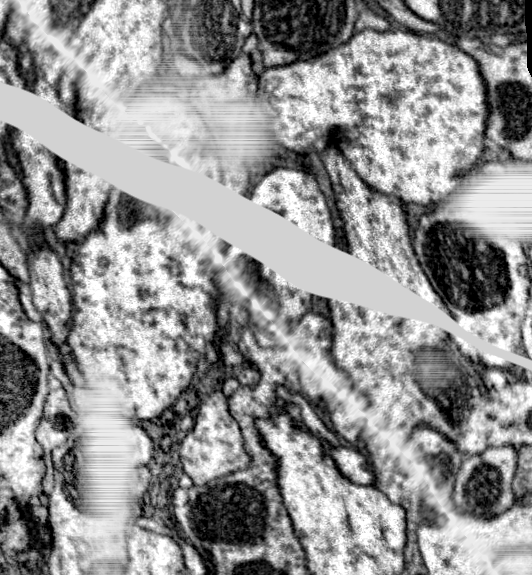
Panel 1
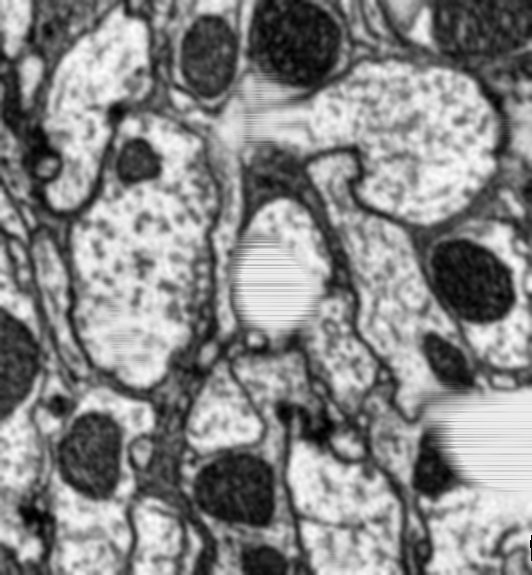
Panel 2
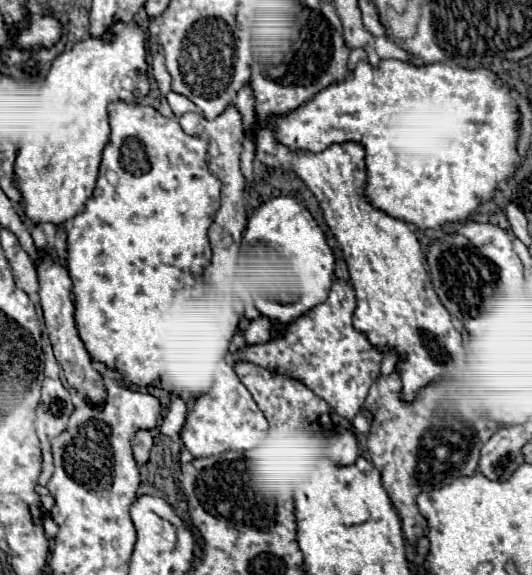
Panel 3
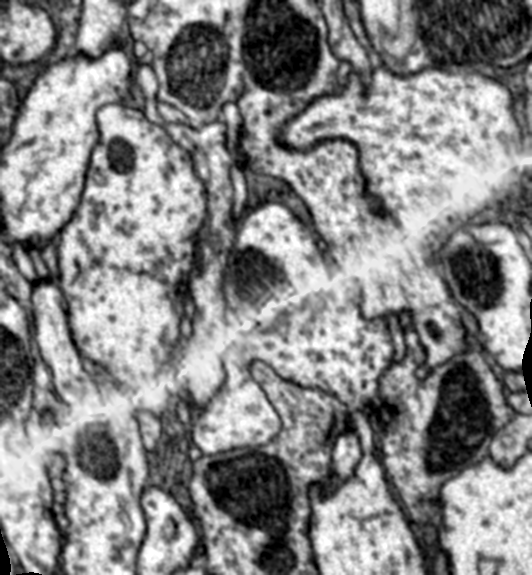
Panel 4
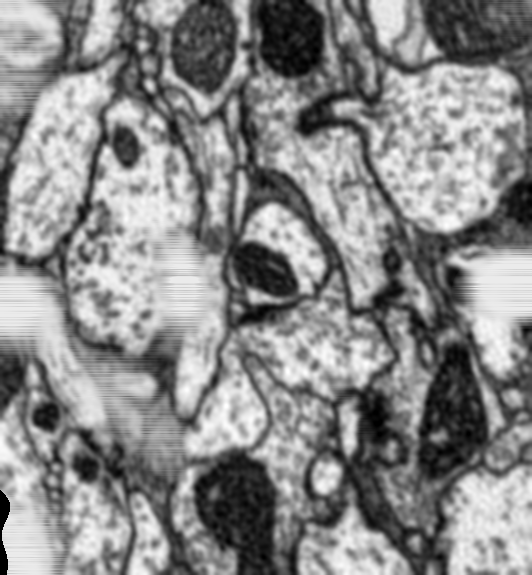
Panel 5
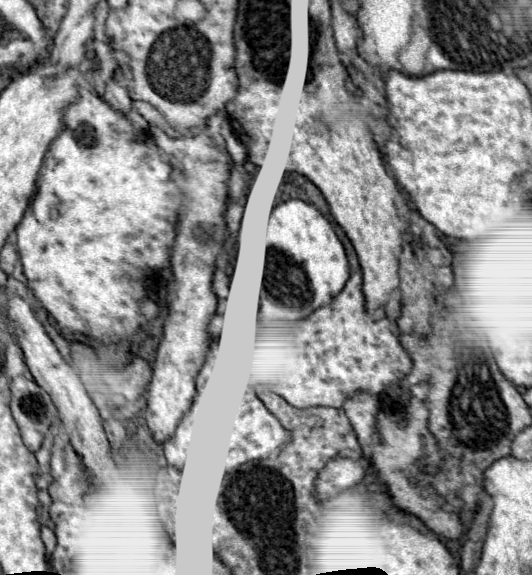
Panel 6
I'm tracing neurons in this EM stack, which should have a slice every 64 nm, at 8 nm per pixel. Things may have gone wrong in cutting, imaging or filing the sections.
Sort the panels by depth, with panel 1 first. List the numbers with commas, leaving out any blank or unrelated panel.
1, 2, 3, 4, 5, 6

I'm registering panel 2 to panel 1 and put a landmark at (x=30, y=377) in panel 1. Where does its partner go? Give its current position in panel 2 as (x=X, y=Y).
(x=27, y=355)

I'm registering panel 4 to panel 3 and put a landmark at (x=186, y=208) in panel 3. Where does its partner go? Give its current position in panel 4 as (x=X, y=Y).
(x=177, y=214)

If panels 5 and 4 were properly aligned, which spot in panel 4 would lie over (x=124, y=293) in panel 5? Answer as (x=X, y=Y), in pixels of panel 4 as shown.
(x=121, y=300)

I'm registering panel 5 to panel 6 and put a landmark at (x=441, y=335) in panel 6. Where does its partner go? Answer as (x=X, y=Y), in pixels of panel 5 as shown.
(x=425, y=328)

